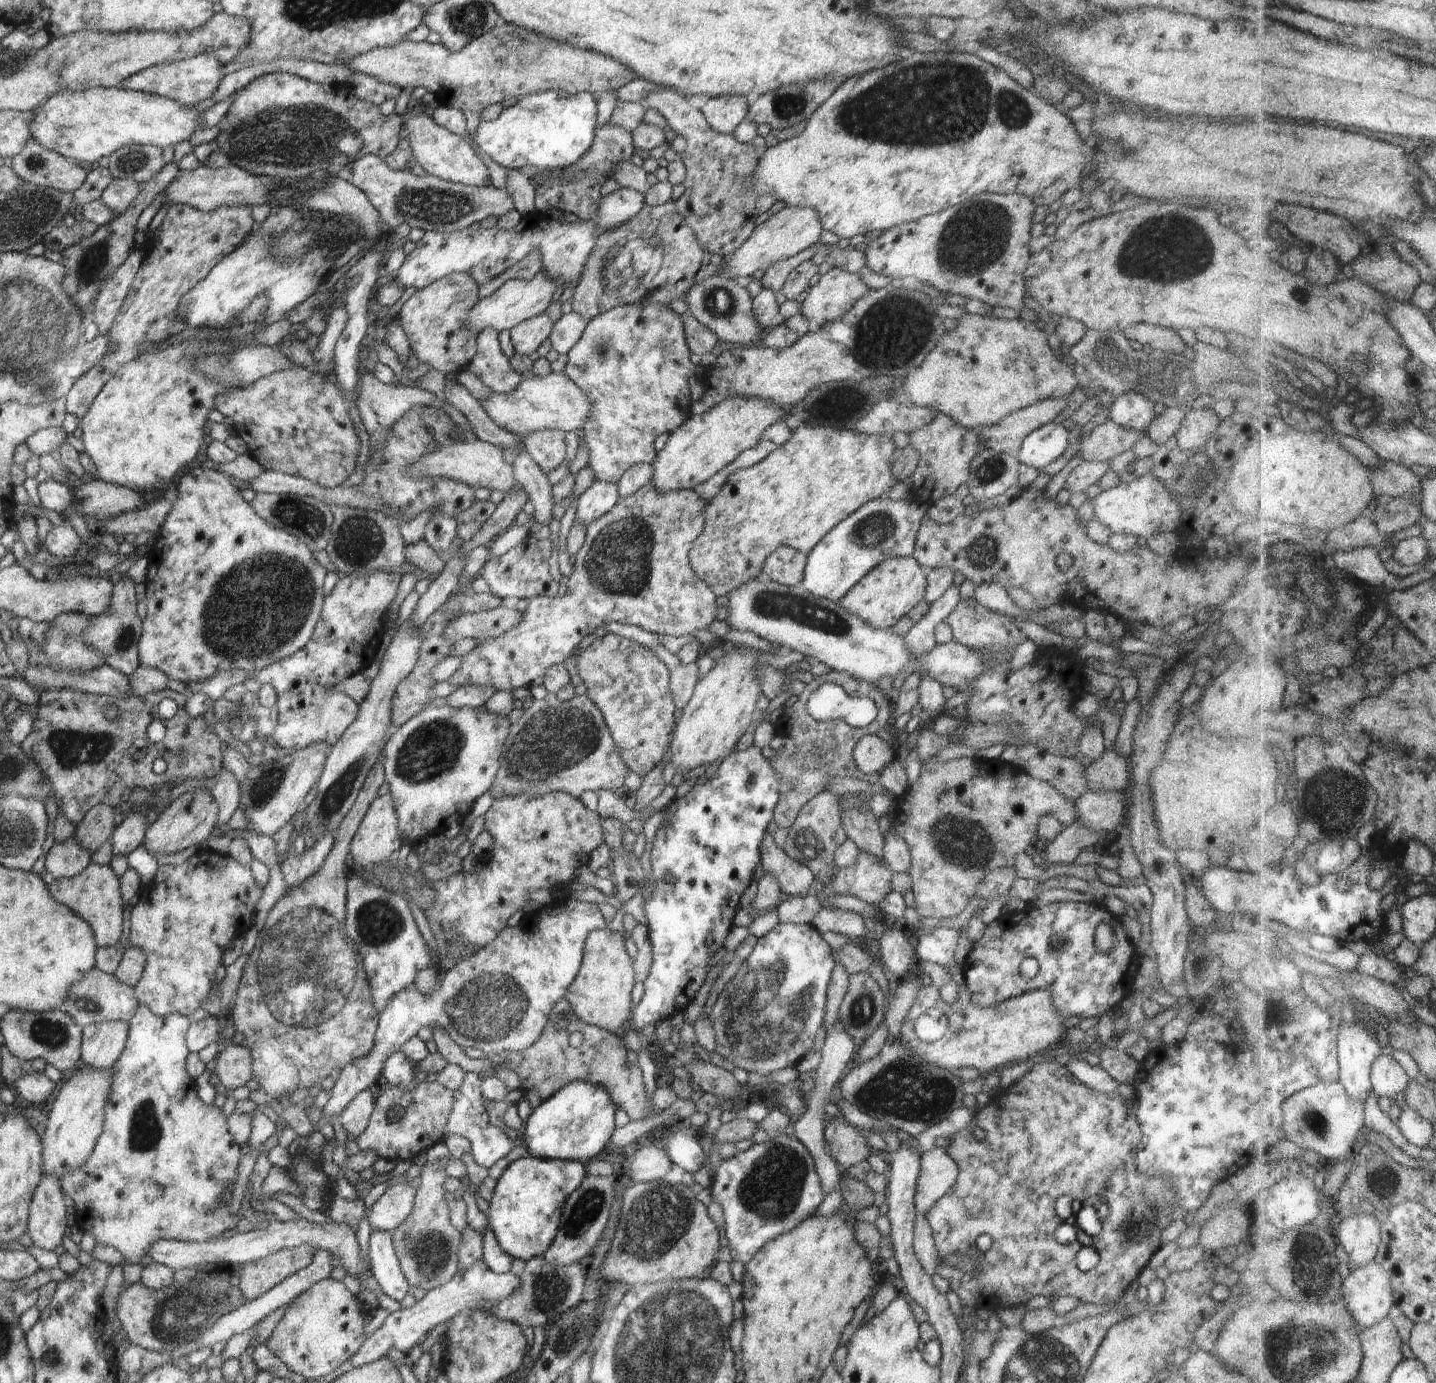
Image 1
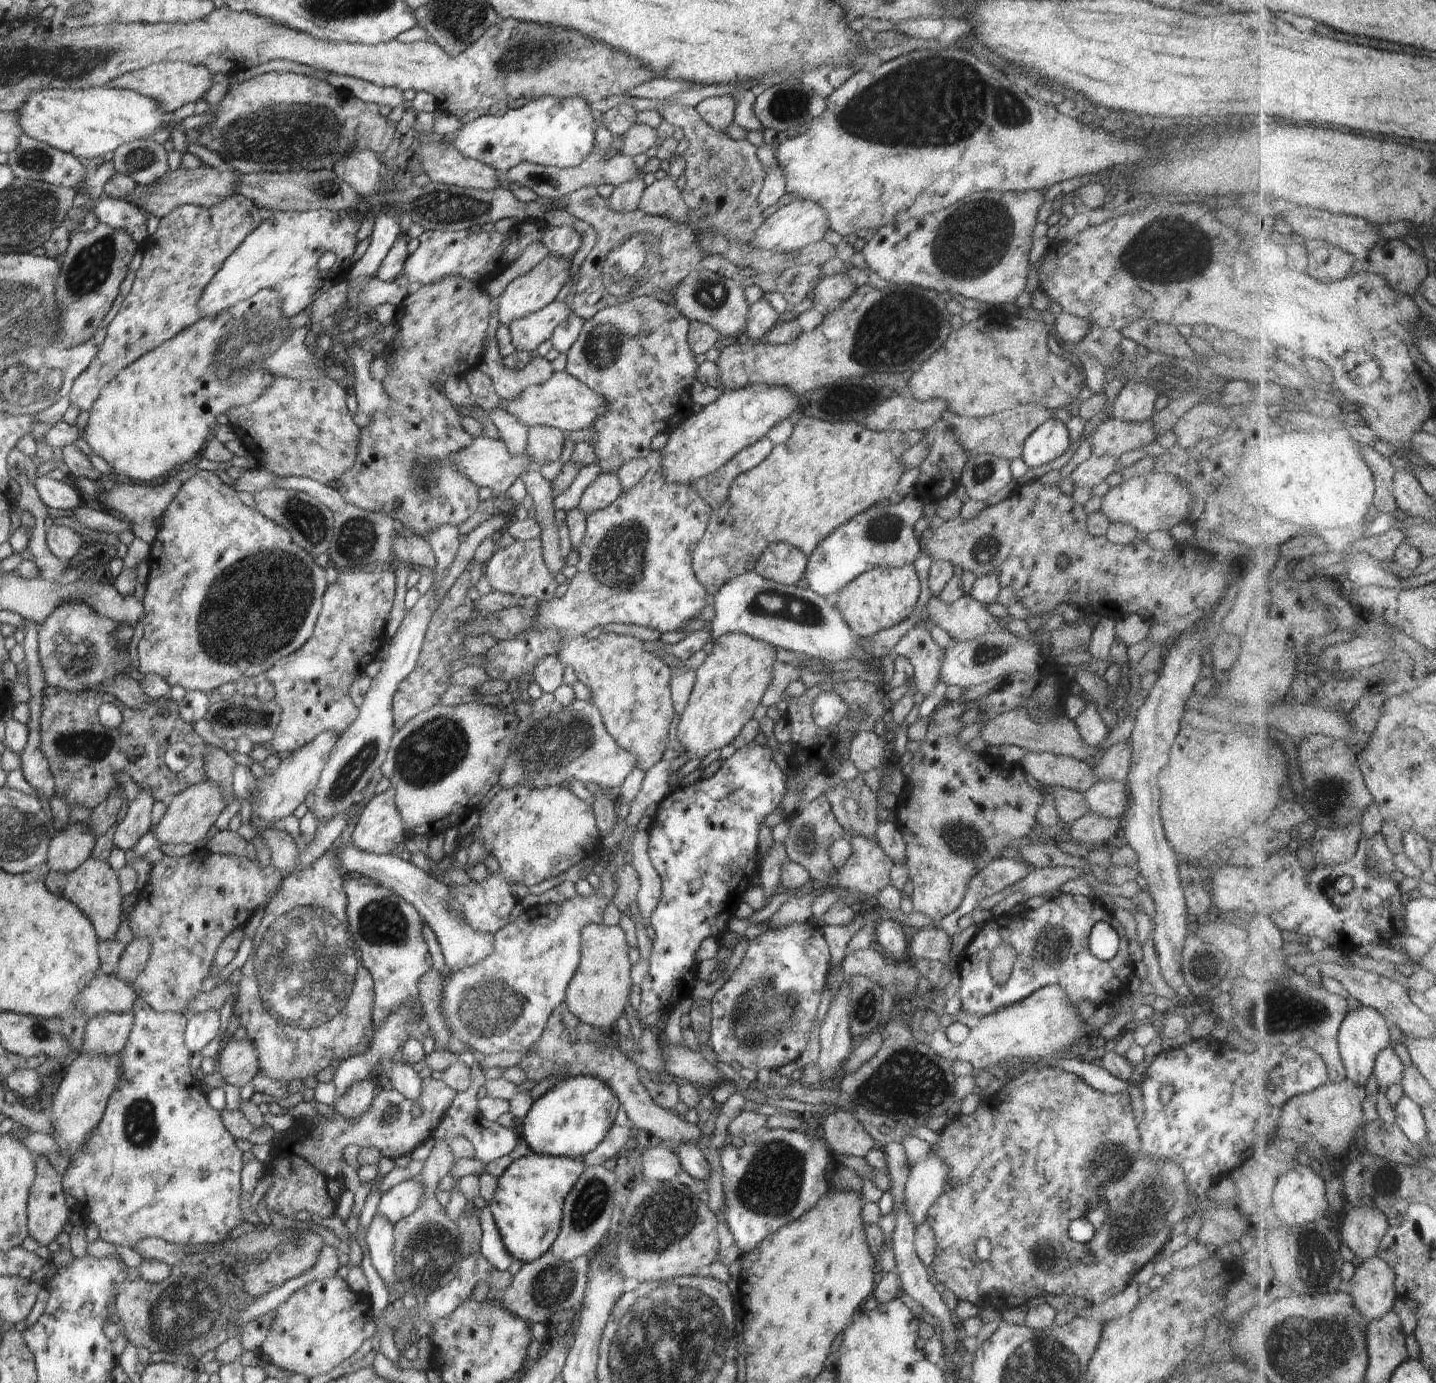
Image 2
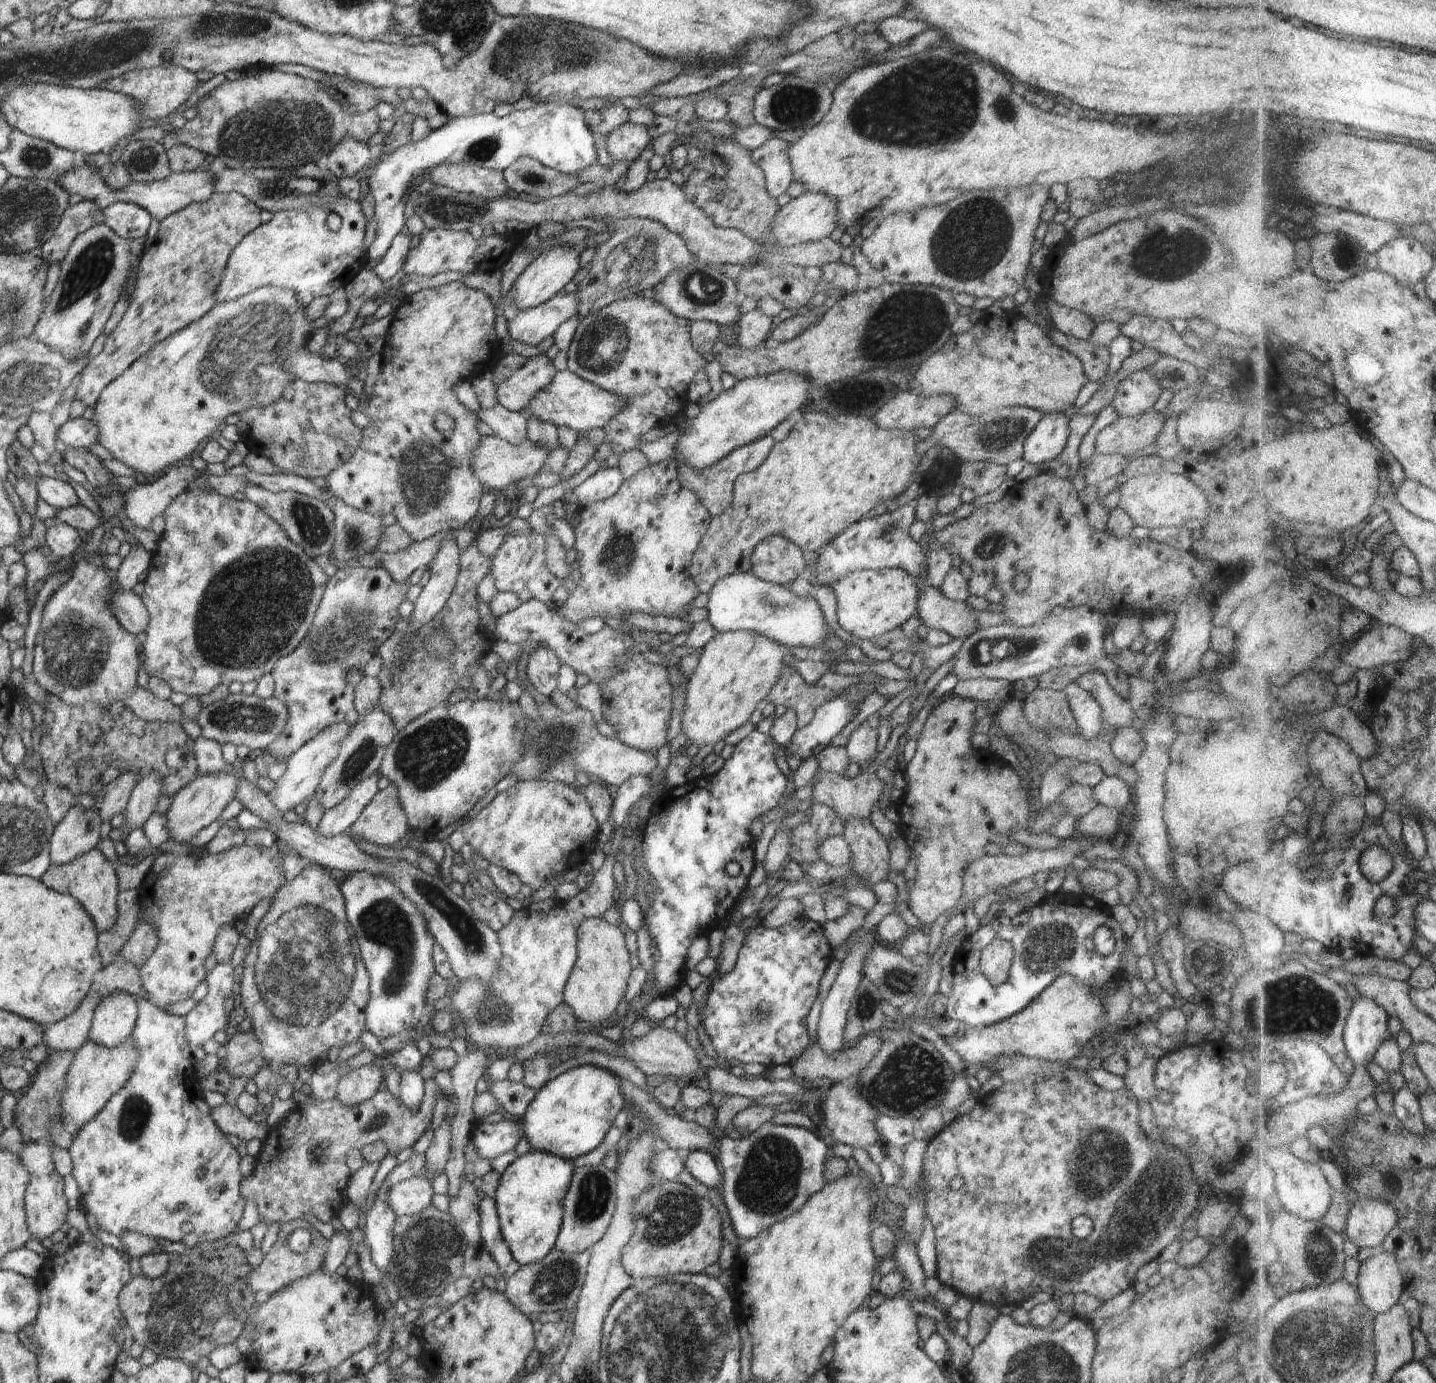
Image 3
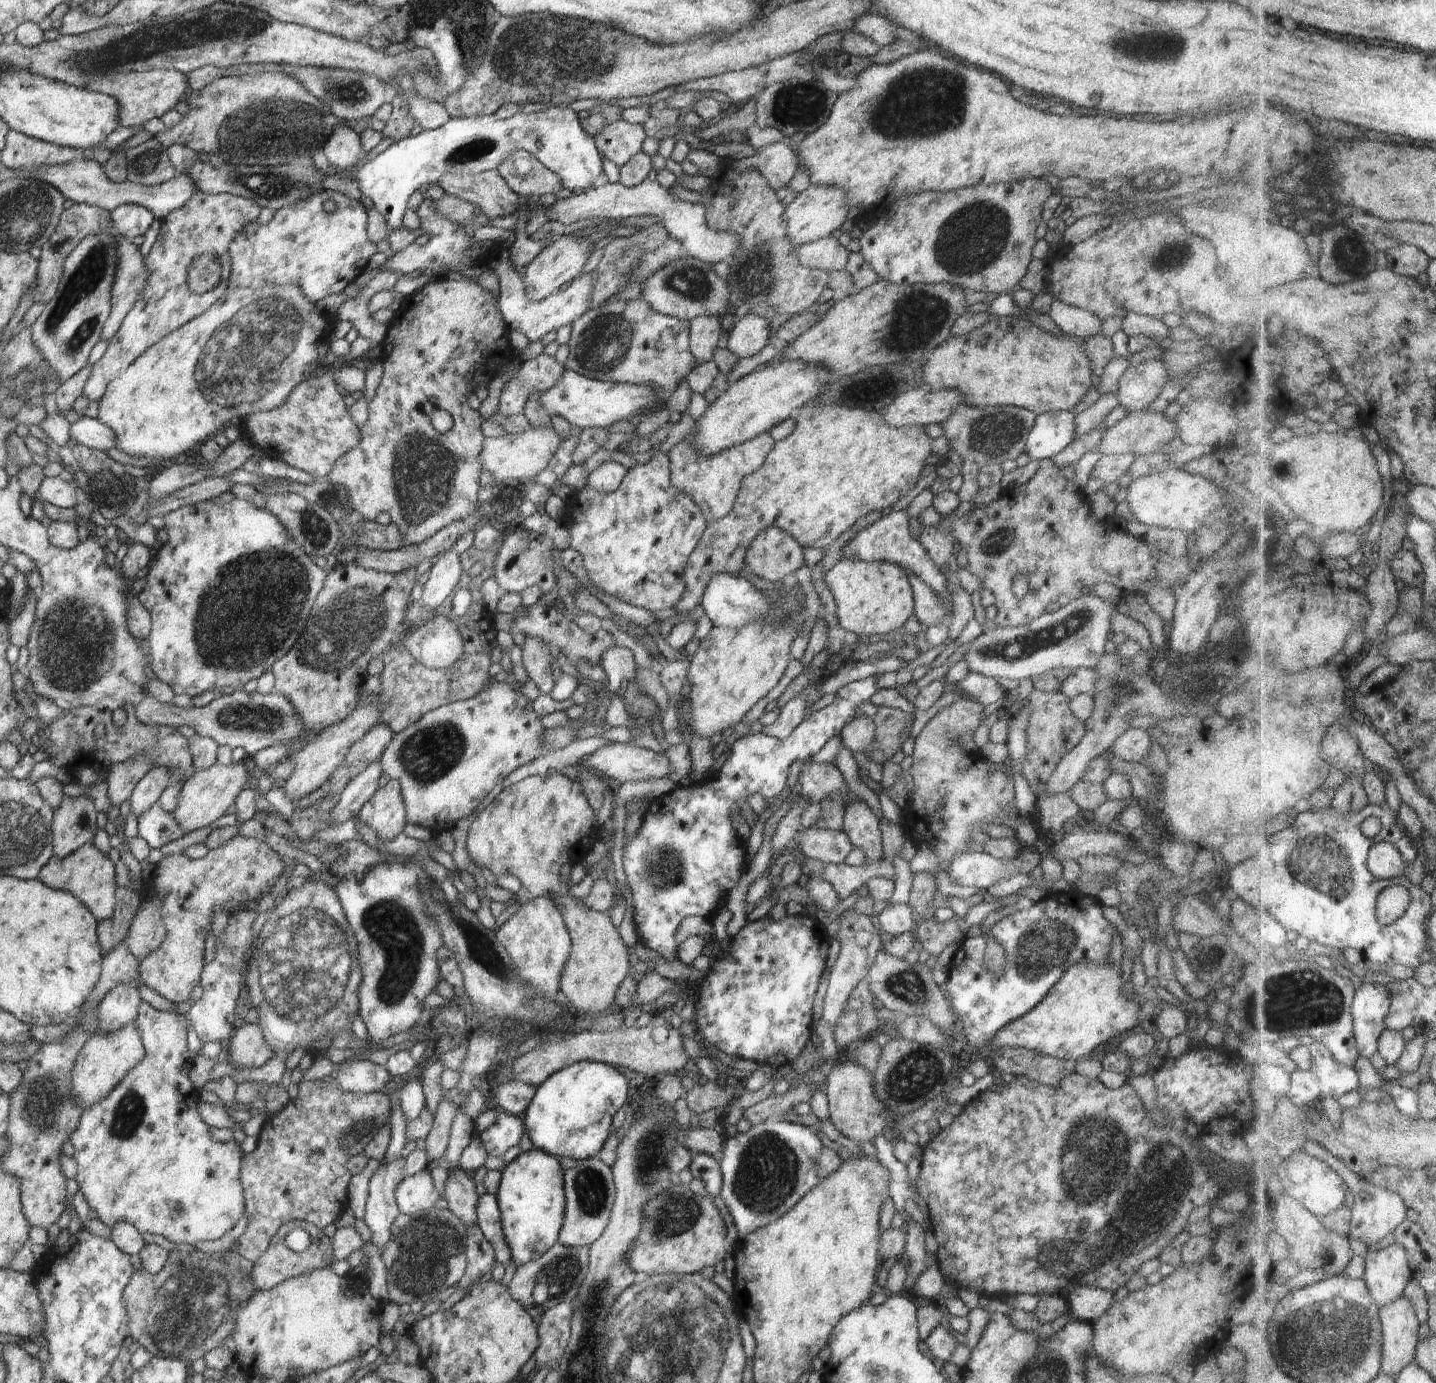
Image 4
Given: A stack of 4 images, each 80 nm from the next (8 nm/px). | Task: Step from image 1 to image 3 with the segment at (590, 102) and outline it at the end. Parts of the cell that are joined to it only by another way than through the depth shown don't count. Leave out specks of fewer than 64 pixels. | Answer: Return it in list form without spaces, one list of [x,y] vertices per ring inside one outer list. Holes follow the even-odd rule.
[[[577,101],[570,103],[537,103],[532,110],[514,111],[506,118],[496,118],[494,114],[484,116],[472,115],[472,118],[449,119],[439,129],[434,129],[426,138],[418,142],[404,144],[395,151],[382,155],[379,161],[365,175],[365,191],[373,194],[375,200],[375,218],[377,235],[371,246],[367,249],[369,262],[382,258],[391,247],[392,239],[400,232],[405,231],[404,207],[408,195],[416,187],[414,179],[422,174],[426,176],[437,165],[474,165],[493,171],[500,171],[510,166],[517,158],[529,156],[535,158],[540,164],[553,168],[565,175],[574,176],[586,170],[597,162],[597,148],[595,134],[589,129],[584,118],[585,111],[577,106]]]

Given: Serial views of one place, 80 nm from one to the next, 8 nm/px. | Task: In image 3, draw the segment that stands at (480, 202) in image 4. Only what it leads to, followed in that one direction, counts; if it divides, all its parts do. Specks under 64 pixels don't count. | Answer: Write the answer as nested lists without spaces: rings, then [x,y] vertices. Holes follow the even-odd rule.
[[[442,163],[433,168],[427,178],[438,187],[448,187],[459,193],[476,194],[484,201],[502,198],[509,189],[503,173],[474,165]]]

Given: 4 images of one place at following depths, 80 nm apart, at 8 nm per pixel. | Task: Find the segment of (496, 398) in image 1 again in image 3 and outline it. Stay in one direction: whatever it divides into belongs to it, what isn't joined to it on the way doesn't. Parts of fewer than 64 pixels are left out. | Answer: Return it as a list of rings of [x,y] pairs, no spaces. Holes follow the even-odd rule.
[[[571,370],[558,371],[552,382],[531,399],[522,413],[534,415],[556,426],[568,426],[577,432],[586,432],[592,428],[604,428],[605,424],[616,418],[618,414],[627,409],[627,400],[619,394],[611,393],[590,381],[580,378]]]

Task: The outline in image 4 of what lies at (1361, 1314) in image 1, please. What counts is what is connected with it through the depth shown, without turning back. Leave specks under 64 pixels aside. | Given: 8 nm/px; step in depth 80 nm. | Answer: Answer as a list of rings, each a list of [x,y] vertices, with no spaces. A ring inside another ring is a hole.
[[[1394,1243],[1369,1251],[1364,1277],[1382,1309],[1404,1296],[1407,1286],[1414,1278],[1407,1248]]]

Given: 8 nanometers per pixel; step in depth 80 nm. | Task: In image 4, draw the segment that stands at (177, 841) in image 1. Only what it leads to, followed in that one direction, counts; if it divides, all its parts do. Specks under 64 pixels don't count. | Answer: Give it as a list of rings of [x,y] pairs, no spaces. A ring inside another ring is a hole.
[[[248,761],[232,762],[229,765],[216,762],[208,768],[197,769],[192,776],[184,780],[176,810],[172,816],[185,834],[199,828],[204,828],[226,814],[226,810],[235,803],[238,794],[250,782],[250,765]]]

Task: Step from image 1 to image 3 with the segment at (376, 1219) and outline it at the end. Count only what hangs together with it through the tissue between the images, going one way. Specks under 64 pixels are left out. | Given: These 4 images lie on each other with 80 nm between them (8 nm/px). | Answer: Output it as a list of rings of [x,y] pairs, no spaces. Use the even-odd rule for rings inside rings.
[[[425,1174],[418,1177],[412,1177],[405,1181],[400,1181],[398,1184],[390,1187],[388,1202],[390,1208],[394,1211],[397,1217],[414,1216],[422,1212],[426,1207],[432,1207],[432,1190],[431,1179]]]

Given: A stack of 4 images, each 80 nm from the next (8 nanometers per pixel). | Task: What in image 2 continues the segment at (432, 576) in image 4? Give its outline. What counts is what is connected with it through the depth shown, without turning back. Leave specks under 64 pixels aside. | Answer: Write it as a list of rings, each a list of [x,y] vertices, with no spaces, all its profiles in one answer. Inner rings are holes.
[[[452,524],[440,526],[438,530],[425,535],[425,540],[436,556],[436,568],[433,572],[435,578],[440,578],[452,566],[454,556],[460,547],[459,535],[458,527]],[[432,585],[428,592],[416,602],[416,606],[406,613],[398,632],[391,638],[387,654],[384,659],[381,659],[382,668],[374,678],[371,678],[370,689],[366,692],[361,705],[358,706],[358,718],[339,736],[326,762],[326,767],[320,774],[318,785],[313,790],[316,800],[311,812],[320,824],[361,802],[366,784],[379,774],[396,732],[393,724],[392,699],[404,678],[410,676],[416,668],[428,622],[440,604],[441,602],[436,602],[434,585]]]

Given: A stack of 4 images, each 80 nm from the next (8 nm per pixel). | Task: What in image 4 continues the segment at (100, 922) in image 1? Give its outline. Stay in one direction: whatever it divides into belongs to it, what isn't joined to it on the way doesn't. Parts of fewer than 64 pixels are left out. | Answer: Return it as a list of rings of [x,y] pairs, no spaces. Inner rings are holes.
[[[93,842],[83,844],[64,858],[58,858],[53,854],[40,870],[37,878],[50,888],[72,893],[90,909],[98,921],[108,920],[112,916],[116,904],[115,890],[118,888],[115,866],[110,861],[110,857],[98,850]]]

